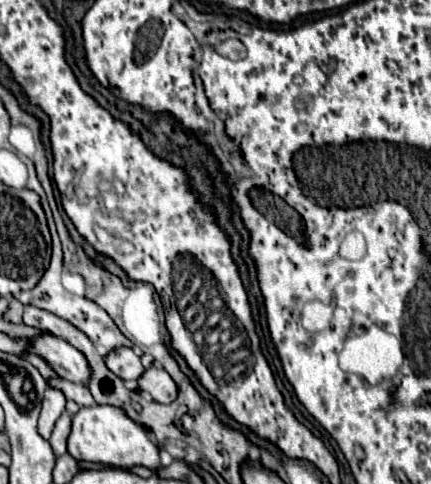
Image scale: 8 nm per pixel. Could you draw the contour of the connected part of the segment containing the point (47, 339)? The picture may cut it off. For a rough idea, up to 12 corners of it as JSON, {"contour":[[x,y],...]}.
{"contour":[[48,332],[22,338],[60,376],[86,384],[86,358]]}

